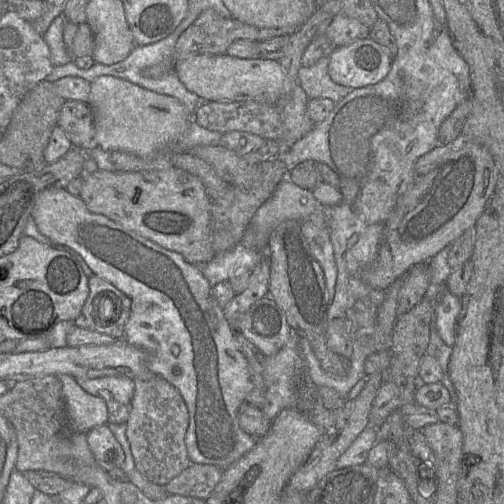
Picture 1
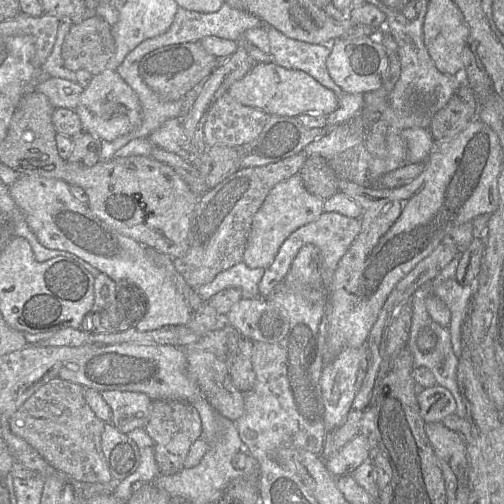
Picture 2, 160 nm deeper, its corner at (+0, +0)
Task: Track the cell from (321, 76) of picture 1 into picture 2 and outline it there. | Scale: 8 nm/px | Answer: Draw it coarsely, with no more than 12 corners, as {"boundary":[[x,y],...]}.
{"boundary":[[263,24],[243,40],[272,62],[301,70],[340,98],[326,61],[332,43],[292,39]]}

